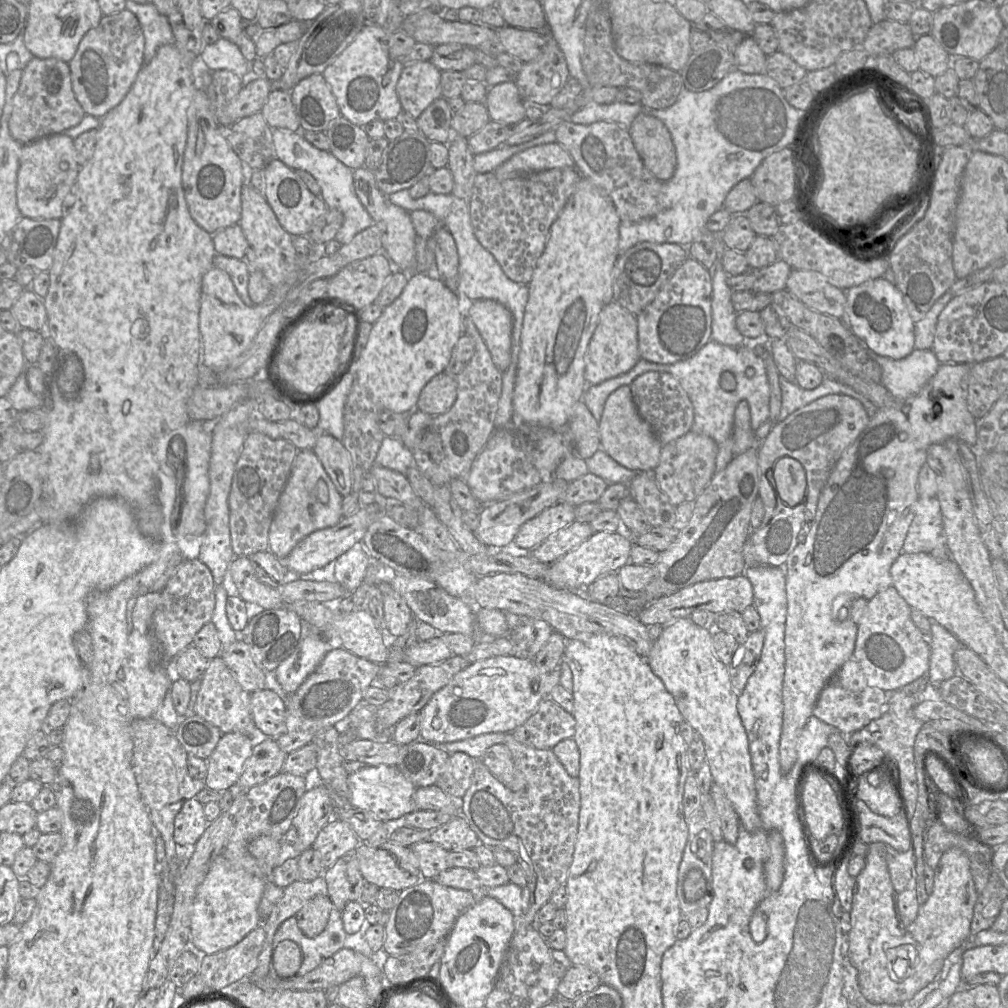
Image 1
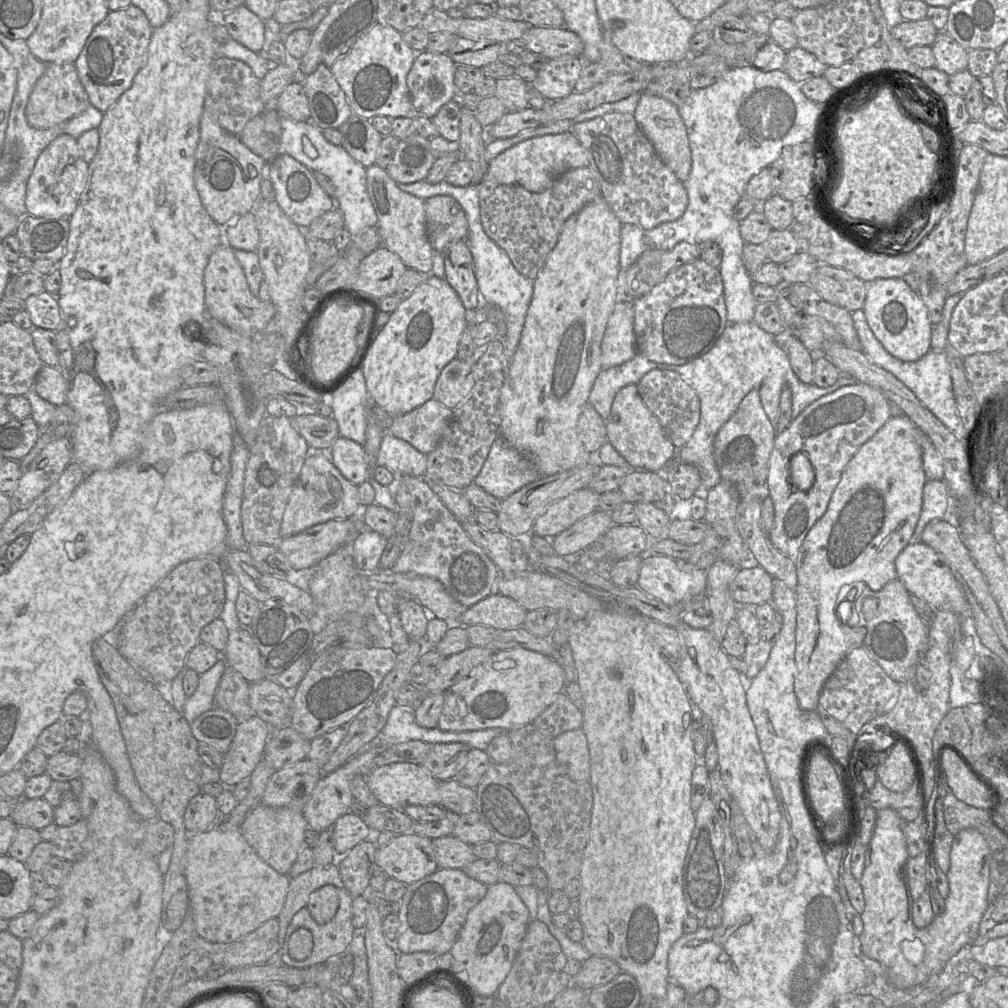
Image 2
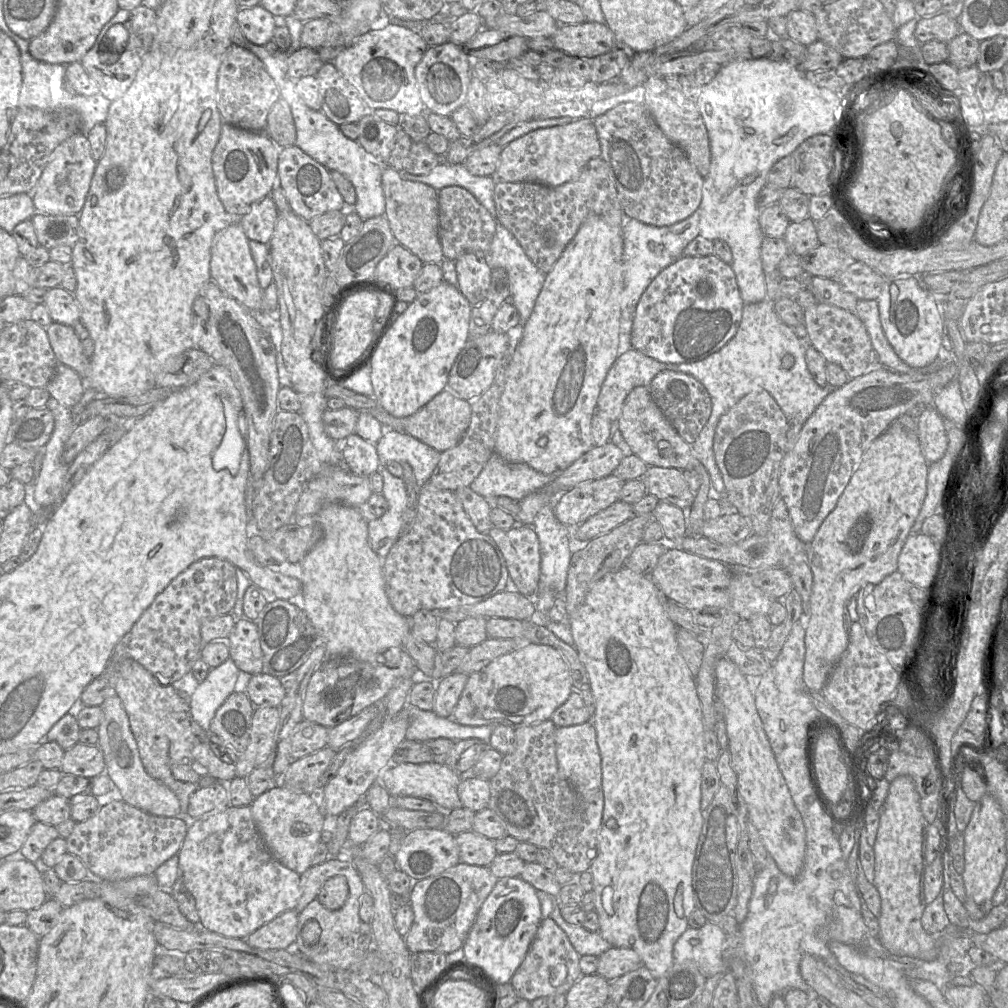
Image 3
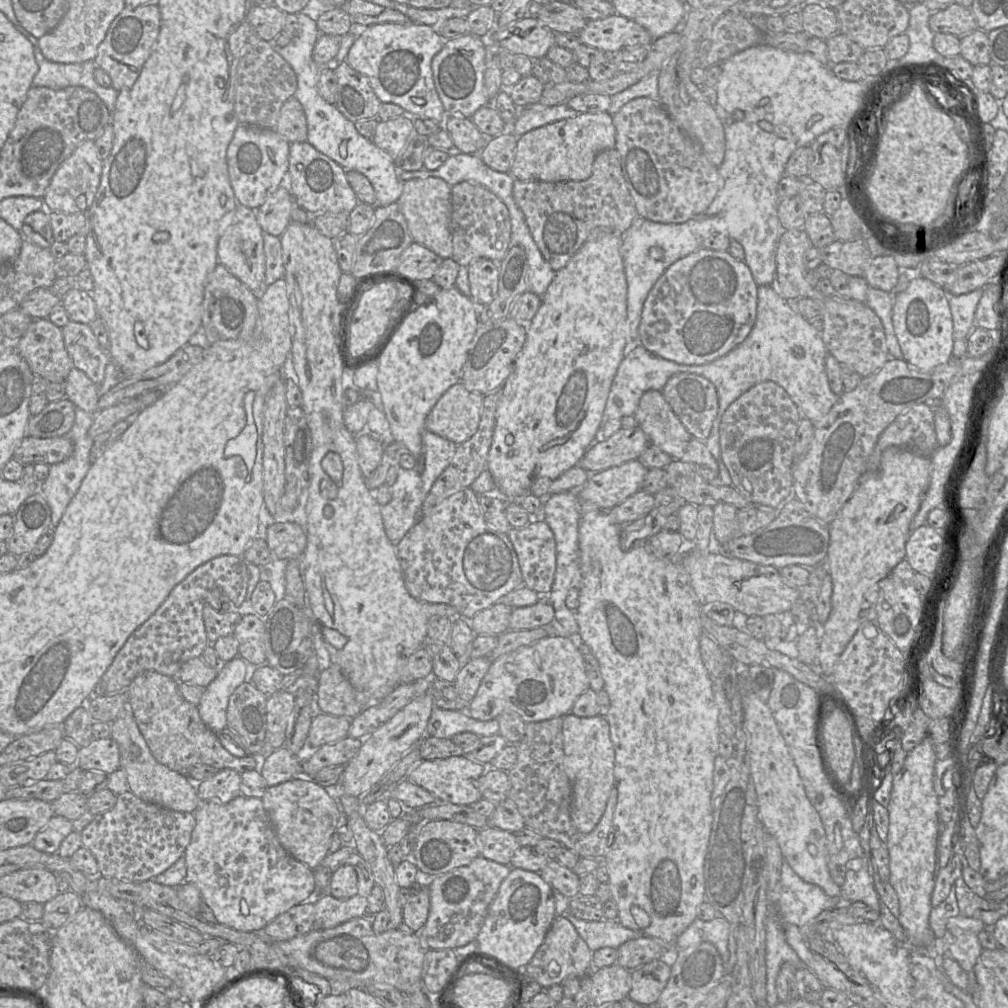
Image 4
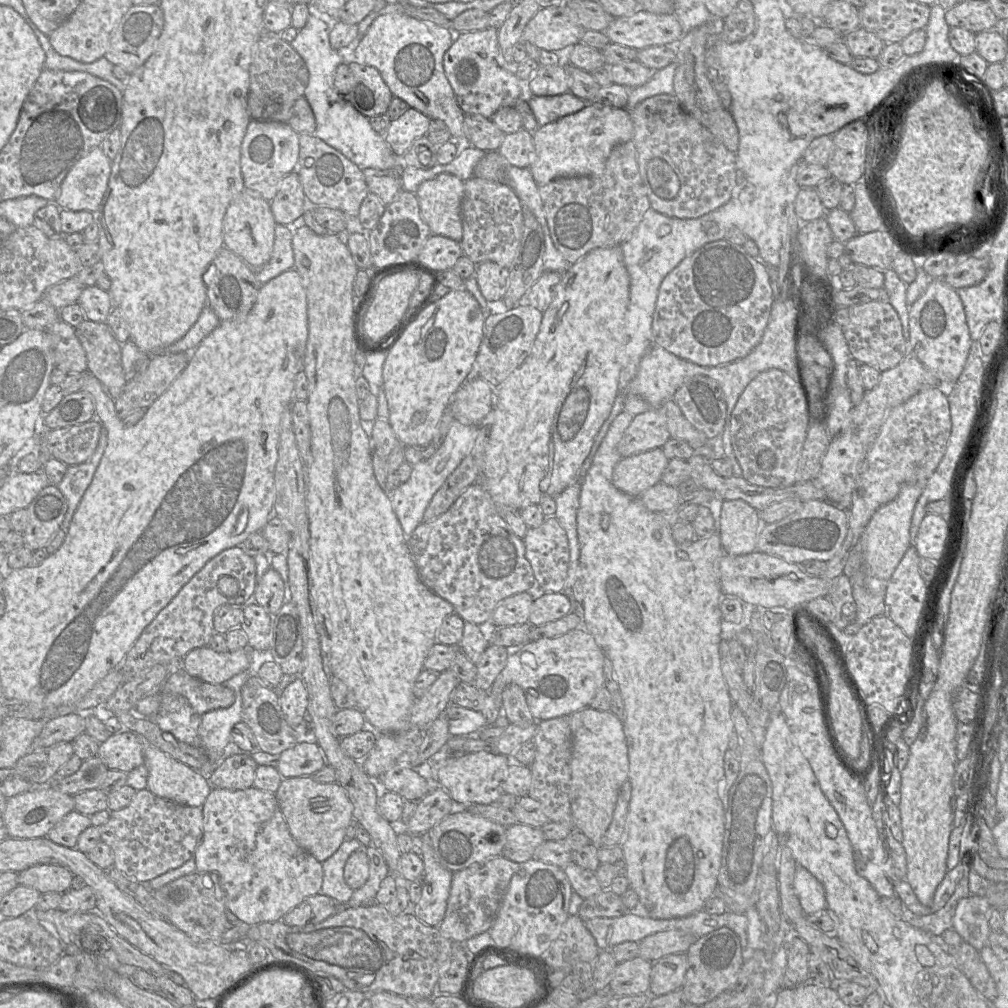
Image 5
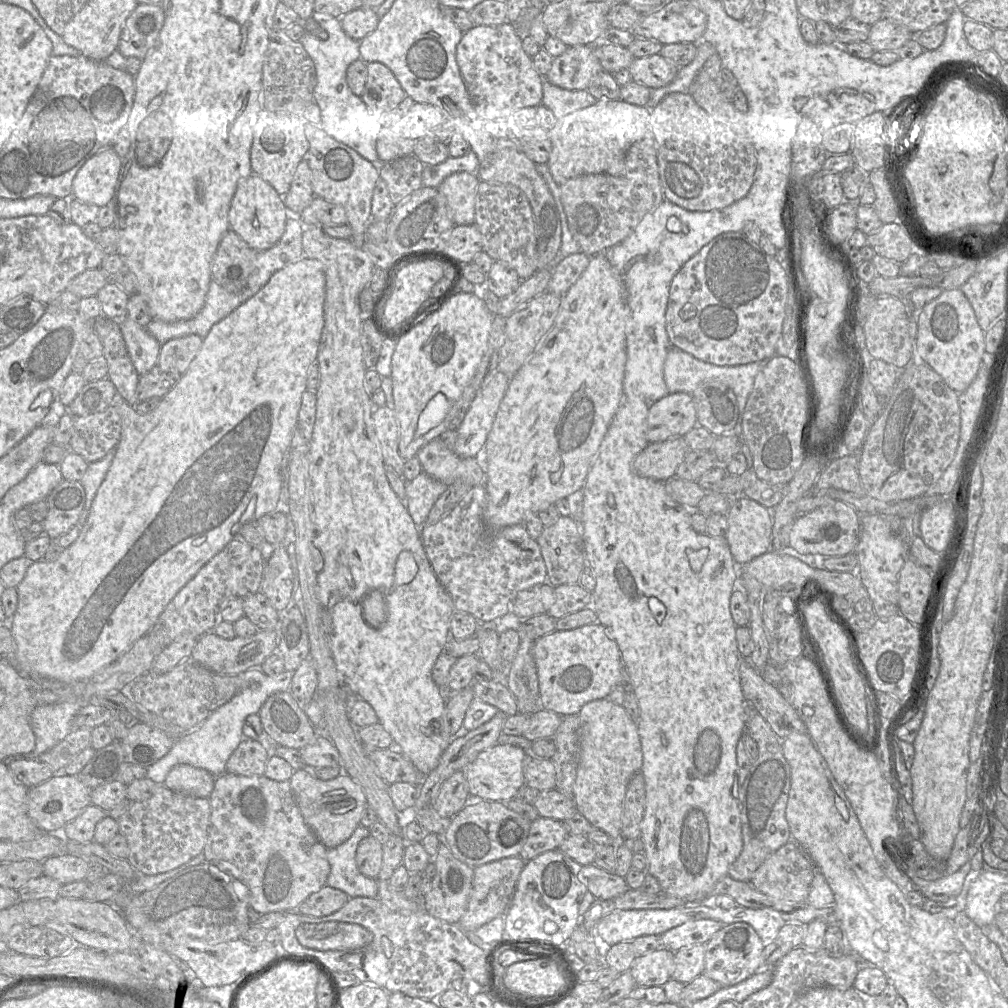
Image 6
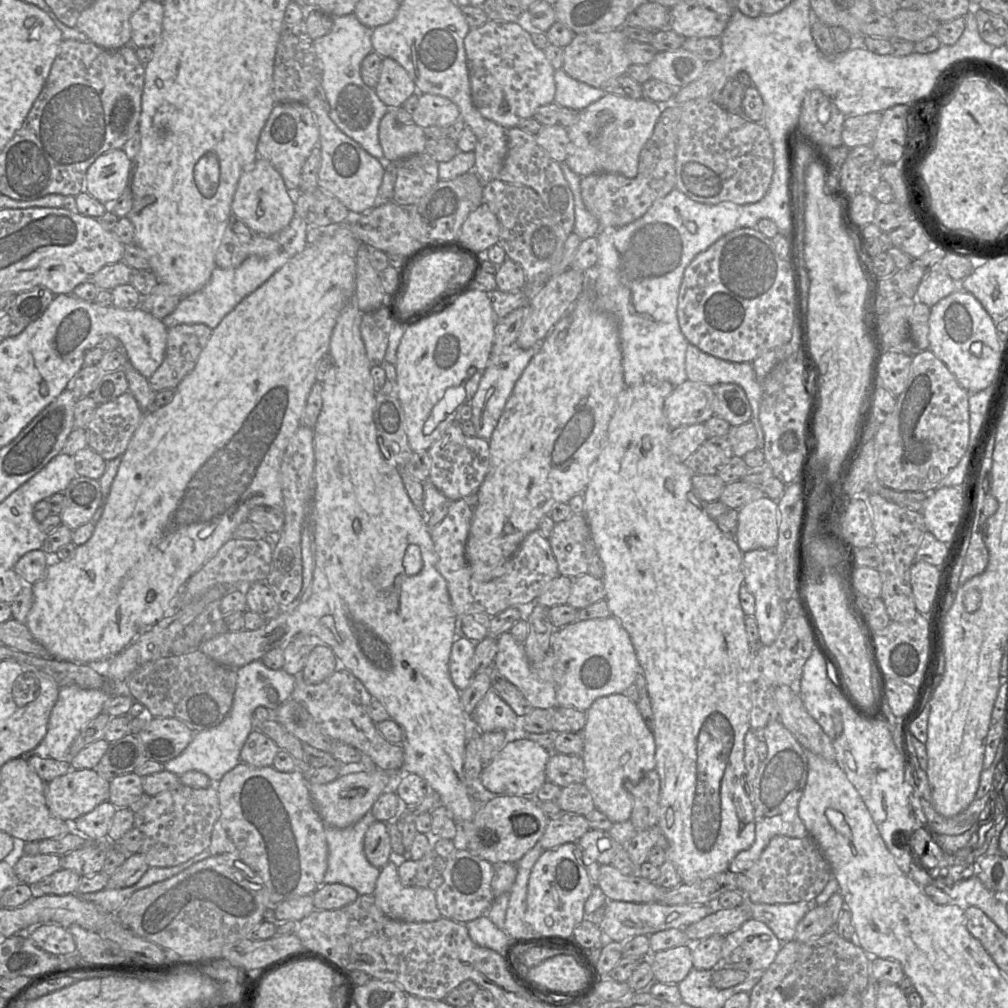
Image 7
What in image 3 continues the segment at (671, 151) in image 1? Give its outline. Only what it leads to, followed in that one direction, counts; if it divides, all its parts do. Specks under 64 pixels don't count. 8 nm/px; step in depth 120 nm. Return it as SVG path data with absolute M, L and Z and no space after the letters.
M651 76L644 87L644 105L658 127L672 143L684 151L689 161L705 178L710 169L711 151L707 129L696 103L686 98L679 89L669 86L661 76Z

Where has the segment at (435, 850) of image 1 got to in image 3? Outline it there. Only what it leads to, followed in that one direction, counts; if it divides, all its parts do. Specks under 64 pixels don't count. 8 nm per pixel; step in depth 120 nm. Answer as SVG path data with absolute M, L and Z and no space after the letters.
M472 830L455 835L461 863L488 866L496 857L495 839L489 839Z

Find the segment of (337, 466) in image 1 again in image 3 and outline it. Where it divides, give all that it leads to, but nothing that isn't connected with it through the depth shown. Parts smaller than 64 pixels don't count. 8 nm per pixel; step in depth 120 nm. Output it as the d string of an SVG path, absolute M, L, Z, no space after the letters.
M355 433L344 439L342 463L350 472L358 476L370 477L380 470L376 444L369 443Z

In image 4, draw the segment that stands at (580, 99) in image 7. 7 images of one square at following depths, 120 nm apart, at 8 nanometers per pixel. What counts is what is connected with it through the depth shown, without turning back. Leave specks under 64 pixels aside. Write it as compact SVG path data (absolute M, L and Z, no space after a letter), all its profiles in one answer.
M540 103L529 104L519 109L519 118L511 134L521 137L536 128L557 121L575 118L579 114L565 103L551 107Z

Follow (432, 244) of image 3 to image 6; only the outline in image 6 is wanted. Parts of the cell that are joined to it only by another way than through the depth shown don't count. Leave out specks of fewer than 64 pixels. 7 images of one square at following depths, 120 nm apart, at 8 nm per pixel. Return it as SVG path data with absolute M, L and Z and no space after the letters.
M457 172L437 187L447 200L455 226L474 223L475 200L480 182L477 174Z

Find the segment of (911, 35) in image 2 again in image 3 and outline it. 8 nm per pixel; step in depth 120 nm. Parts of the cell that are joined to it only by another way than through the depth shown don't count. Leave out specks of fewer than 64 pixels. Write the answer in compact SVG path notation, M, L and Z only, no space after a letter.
M943 11L920 17L915 27L915 37L920 43L930 40L948 43L961 32L959 19L953 19Z

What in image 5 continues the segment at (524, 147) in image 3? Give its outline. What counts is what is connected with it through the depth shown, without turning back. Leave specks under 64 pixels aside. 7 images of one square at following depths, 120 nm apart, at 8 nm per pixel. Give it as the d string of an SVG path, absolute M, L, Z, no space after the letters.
M589 104L581 111L538 127L533 132L535 160L528 167L538 185L547 185L559 179L574 176L599 177L605 172L612 150L634 137L634 125L625 108Z

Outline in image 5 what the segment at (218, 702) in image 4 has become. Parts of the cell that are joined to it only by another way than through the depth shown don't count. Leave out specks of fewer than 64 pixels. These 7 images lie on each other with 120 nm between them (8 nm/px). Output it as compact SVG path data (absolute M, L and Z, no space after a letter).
M248 670L234 675L224 683L235 693L235 701L228 707L204 713L201 716L199 737L201 748L206 753L211 766L216 766L230 750L233 726L242 720L241 688L249 678Z

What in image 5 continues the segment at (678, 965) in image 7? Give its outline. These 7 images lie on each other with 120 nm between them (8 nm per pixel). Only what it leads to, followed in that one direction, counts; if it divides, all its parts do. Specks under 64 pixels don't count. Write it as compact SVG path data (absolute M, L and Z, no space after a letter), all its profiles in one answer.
M641 957L617 965L609 987L616 997L649 993L652 962Z

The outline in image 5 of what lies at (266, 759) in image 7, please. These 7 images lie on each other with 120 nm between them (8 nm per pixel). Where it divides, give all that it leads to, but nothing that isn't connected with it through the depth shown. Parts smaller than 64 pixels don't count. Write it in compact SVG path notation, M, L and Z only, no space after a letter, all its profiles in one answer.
M248 753L233 754L206 774L212 788L244 790L253 786L258 764Z

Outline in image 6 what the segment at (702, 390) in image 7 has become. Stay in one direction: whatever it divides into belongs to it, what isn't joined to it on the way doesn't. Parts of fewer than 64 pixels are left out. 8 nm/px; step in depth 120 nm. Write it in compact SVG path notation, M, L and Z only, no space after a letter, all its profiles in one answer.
M669 393L650 405L646 439L652 444L684 436L697 425L696 408L691 393Z

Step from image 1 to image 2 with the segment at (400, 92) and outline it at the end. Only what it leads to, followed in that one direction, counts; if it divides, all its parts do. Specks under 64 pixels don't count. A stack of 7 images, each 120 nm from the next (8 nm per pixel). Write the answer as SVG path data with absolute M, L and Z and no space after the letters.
M426 50L417 53L407 75L411 104L417 114L431 118L444 104L457 99L459 95L454 84L456 66L447 53L433 53Z

